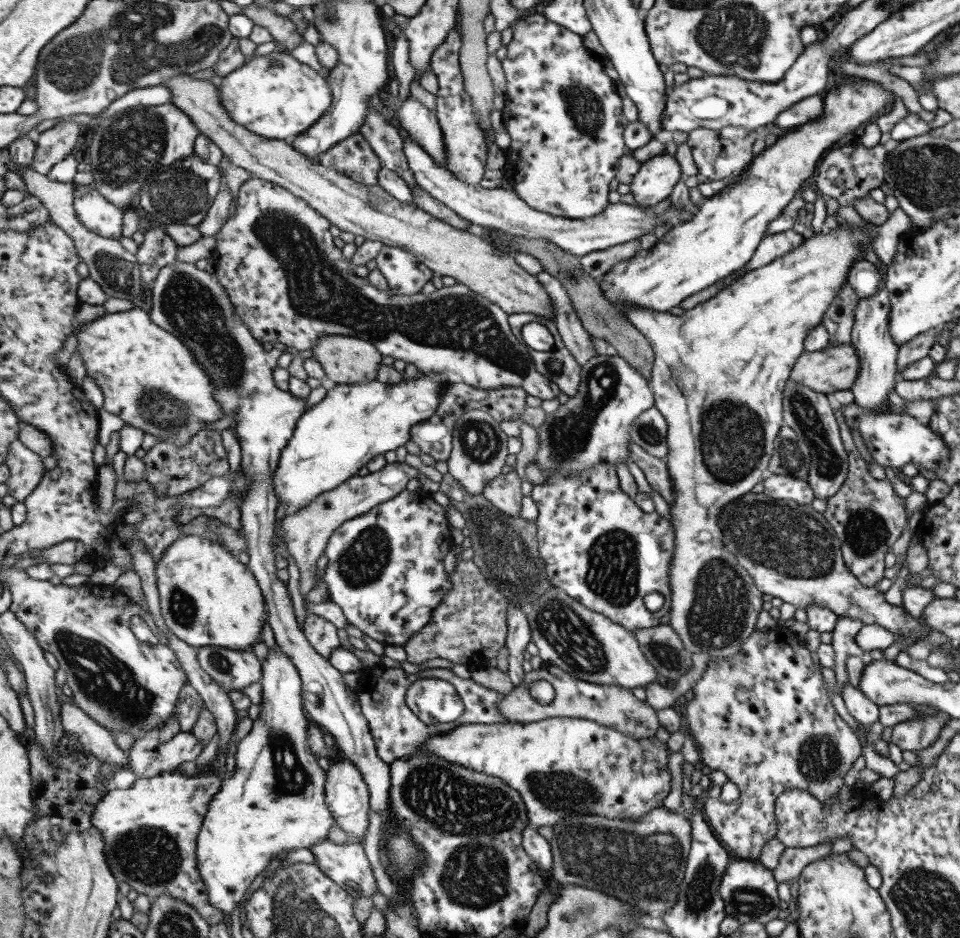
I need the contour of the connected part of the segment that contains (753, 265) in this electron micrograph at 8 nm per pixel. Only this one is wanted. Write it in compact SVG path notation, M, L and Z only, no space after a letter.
M792 229L779 231L775 234L765 234L756 246L751 258L741 268L743 275L746 272L769 264L775 257L785 254L787 250L797 248L804 239L802 234Z

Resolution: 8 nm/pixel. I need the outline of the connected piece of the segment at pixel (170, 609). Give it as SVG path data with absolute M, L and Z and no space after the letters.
M183 537L156 564L162 614L169 630L197 648L217 645L233 650L252 649L261 638L268 604L256 575L221 544Z

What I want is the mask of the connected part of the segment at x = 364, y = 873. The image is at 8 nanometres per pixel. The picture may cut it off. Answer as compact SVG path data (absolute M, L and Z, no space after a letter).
M325 839L313 845L310 851L316 865L355 898L372 898L373 893L379 891L375 870L363 844L346 842L341 845Z

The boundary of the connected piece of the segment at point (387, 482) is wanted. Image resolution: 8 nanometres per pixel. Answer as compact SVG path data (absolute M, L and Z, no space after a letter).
M399 459L393 464L383 467L383 470L369 473L366 476L353 476L348 482L338 486L331 493L321 494L311 506L305 506L296 513L288 512L277 524L277 539L283 539L288 553L295 558L300 571L300 594L304 598L305 608L308 606L307 594L314 589L318 580L317 560L323 556L328 548L328 542L333 534L348 520L353 520L375 506L395 498L405 491L409 480L419 479L419 472L413 466L401 462Z

